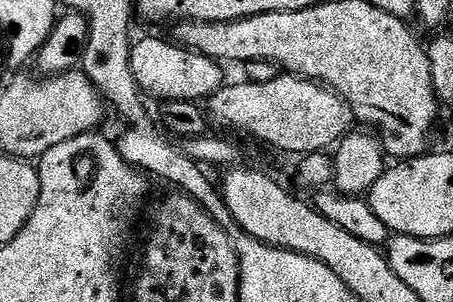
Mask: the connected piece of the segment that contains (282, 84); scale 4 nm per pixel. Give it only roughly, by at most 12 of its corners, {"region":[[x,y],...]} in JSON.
{"region":[[286,72],[211,95],[209,114],[275,150],[326,151],[347,103]]}

